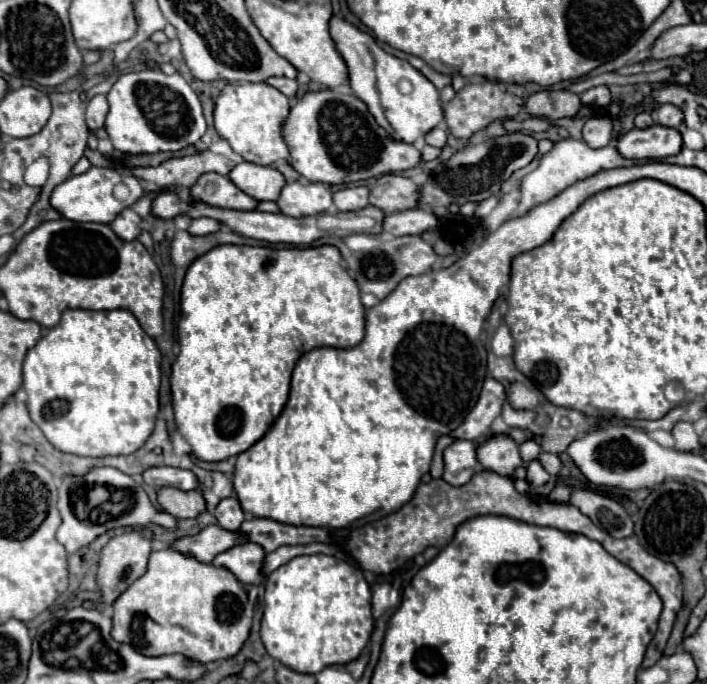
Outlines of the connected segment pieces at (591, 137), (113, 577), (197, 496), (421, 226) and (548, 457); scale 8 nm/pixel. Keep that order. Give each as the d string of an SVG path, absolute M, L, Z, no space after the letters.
M607 117L601 119L589 119L583 127L583 141L591 147L591 149L601 149L607 147L613 135L613 123Z
M139 529L139 531L127 531L121 535L115 535L109 539L109 543L101 549L101 557L99 557L99 569L97 569L97 585L103 593L103 603L107 607L113 605L113 601L117 601L117 597L135 581L139 579L145 569L147 569L147 559L151 553L151 539L153 533L149 533L147 529Z
M175 487L159 489L159 503L167 513L179 519L197 517L207 507L201 491L181 491Z
M413 209L413 211L399 211L387 215L383 223L383 231L403 237L403 235L423 235L429 229L435 229L439 225L439 219L433 211Z
M543 451L543 453L539 453L537 461L543 465L543 469L545 469L549 475L557 475L559 469L561 469L561 461L559 461L559 457L553 455L553 453L545 453L545 451Z

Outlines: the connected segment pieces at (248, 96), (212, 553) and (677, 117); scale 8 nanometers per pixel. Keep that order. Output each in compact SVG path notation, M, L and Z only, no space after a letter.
M229 83L215 101L215 131L231 149L249 163L271 165L287 159L289 151L281 137L281 123L289 115L289 99L267 83Z
M209 525L193 537L177 539L171 547L175 551L181 551L185 555L195 557L197 561L211 563L219 553L235 547L237 543L247 543L247 541L249 541L249 537L245 537L245 533L227 531L221 525Z
M659 105L653 113L657 113L657 121L659 125L665 125L665 127L679 127L679 123L683 121L683 113L681 109L677 109L675 105Z

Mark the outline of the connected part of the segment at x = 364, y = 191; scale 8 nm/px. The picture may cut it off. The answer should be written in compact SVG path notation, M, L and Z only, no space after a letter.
M365 185L345 187L333 193L333 203L339 211L359 211L369 205L367 197L369 197L369 189Z

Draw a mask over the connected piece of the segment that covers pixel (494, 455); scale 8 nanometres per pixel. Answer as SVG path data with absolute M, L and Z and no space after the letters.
M497 435L489 441L485 441L477 451L479 463L495 473L501 473L505 477L511 477L513 471L523 465L519 455L519 445L509 439L507 435Z

